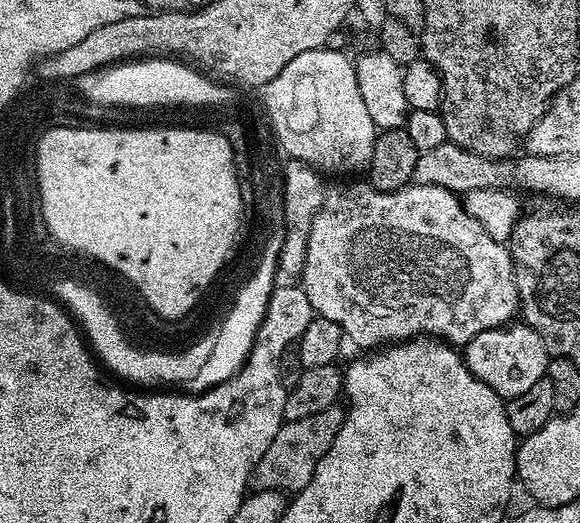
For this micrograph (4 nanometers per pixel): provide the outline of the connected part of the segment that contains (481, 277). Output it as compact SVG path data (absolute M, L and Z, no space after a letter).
M352 181L349 185L336 185L327 190L324 207L317 213L314 223L310 227L310 235L306 243L306 259L304 269L298 278L299 284L306 291L306 299L310 299L310 307L317 317L336 323L343 336L361 345L361 350L372 351L377 347L391 345L402 341L420 339L427 335L432 339L439 339L453 347L463 347L474 335L482 331L499 329L517 316L520 300L516 294L516 276L512 273L512 254L503 241L490 239L490 235L464 210L461 198L457 194L446 191L442 187L433 185L417 185L409 183L396 190L378 190L363 181Z

